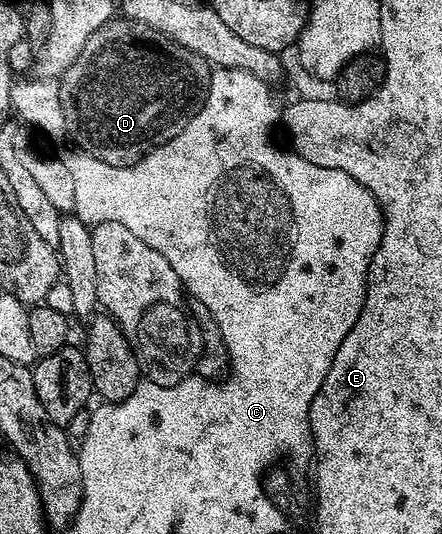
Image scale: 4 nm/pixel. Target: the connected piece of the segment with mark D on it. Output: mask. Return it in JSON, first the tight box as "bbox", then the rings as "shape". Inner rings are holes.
{"bbox":[60,18,212,168],"shape":[[[125,18],[109,20],[107,24],[100,26],[100,30],[96,30],[96,34],[92,34],[92,38],[88,38],[88,42],[84,42],[84,50],[80,50],[80,58],[76,58],[76,62],[72,62],[72,66],[68,66],[68,70],[60,77],[61,101],[69,135],[71,137],[74,135],[95,156],[93,159],[97,163],[107,164],[113,168],[127,168],[130,164],[141,160],[153,148],[157,148],[160,144],[167,144],[172,138],[176,138],[176,134],[180,134],[180,130],[188,126],[188,122],[201,110],[203,102],[206,101],[206,92],[210,88],[211,71],[212,65],[204,58],[200,58],[200,54],[192,54],[192,50],[172,42],[172,38],[156,30]]]}

